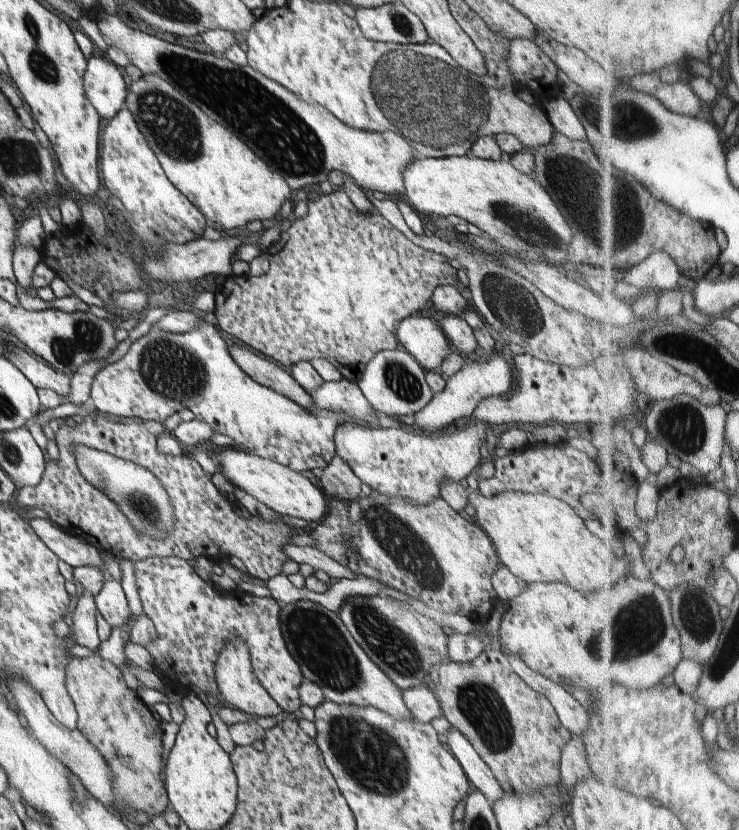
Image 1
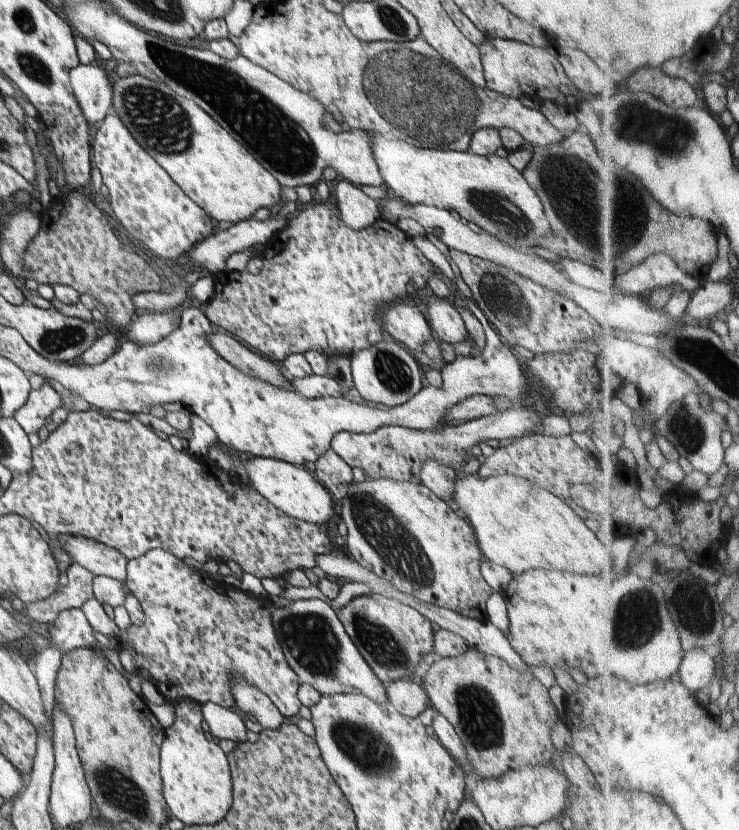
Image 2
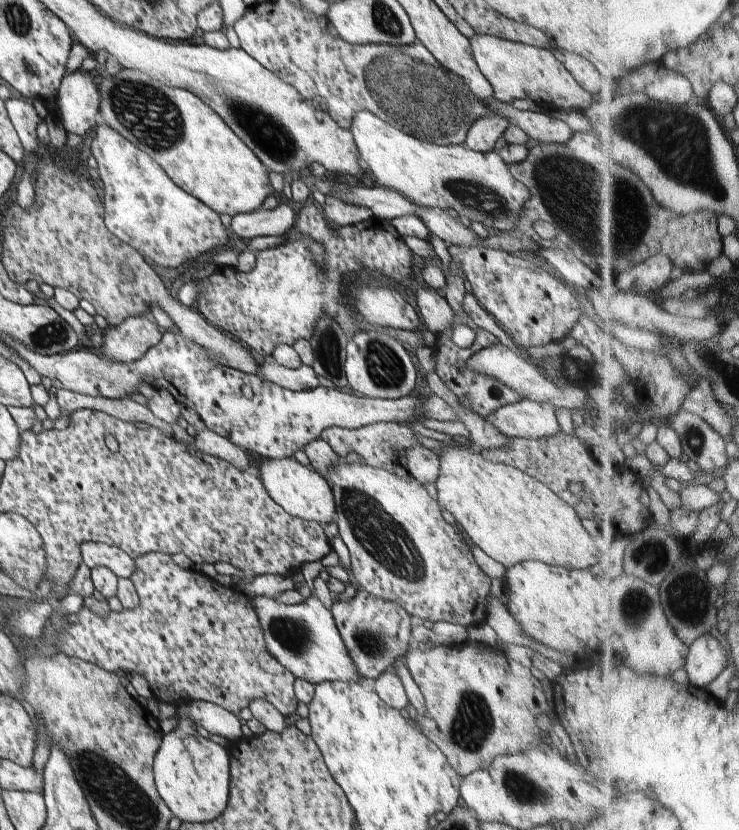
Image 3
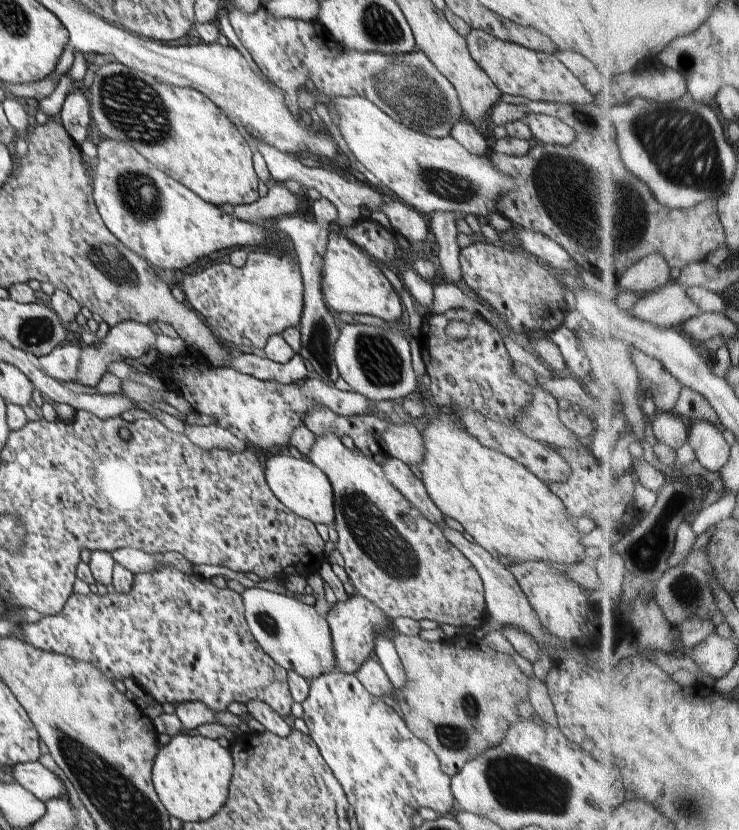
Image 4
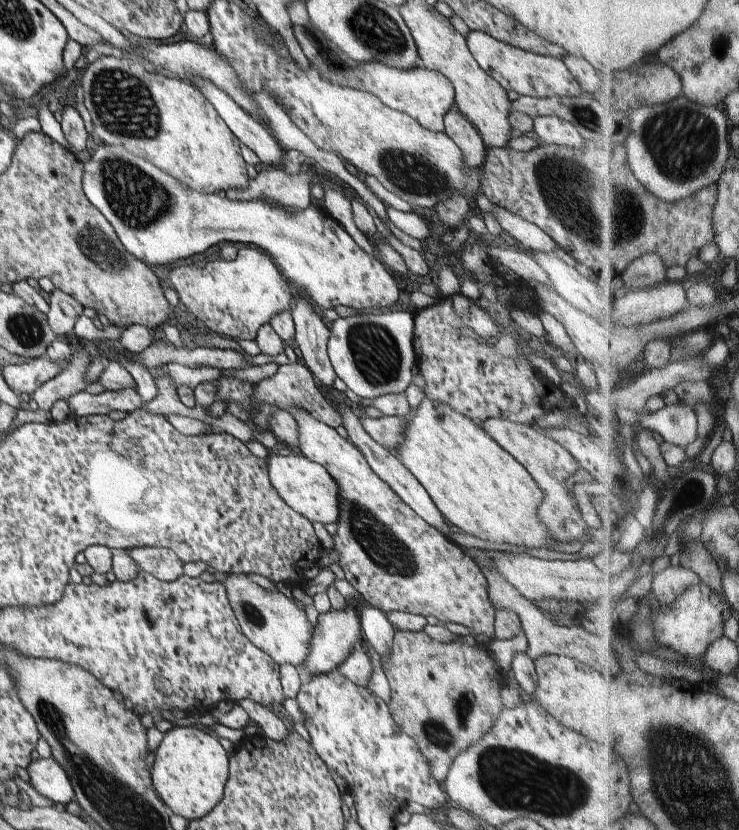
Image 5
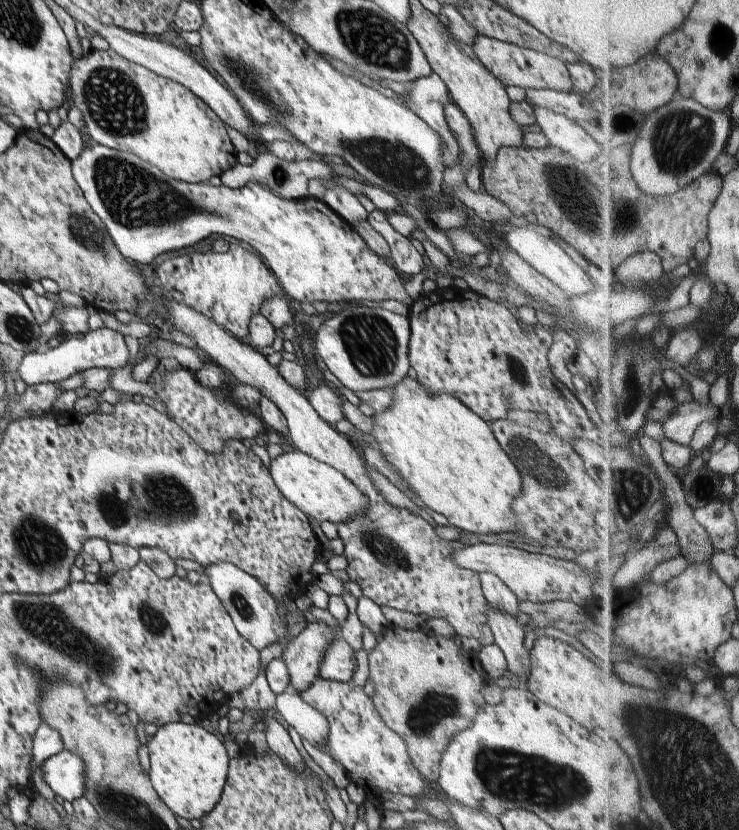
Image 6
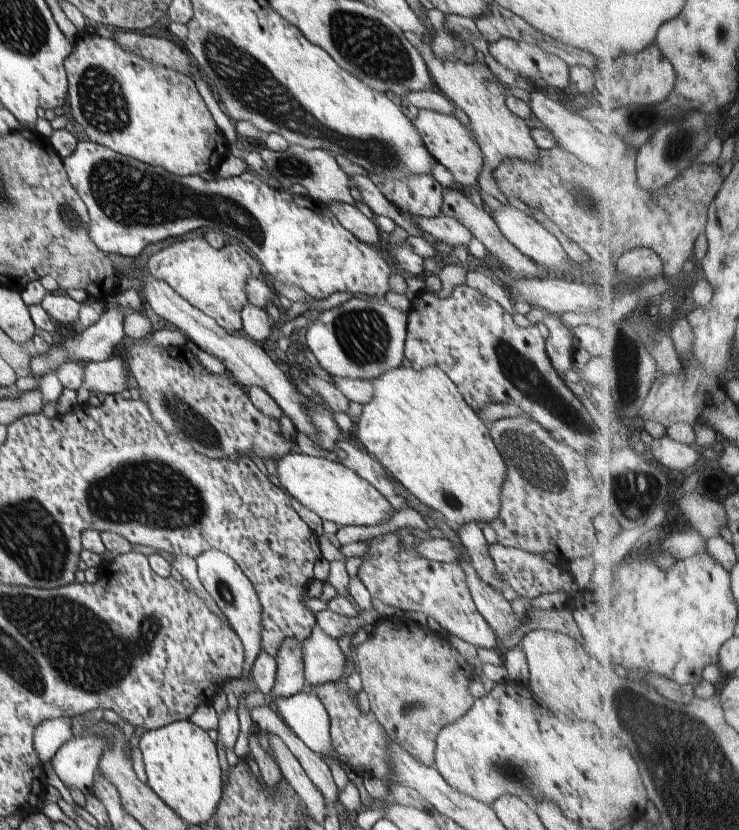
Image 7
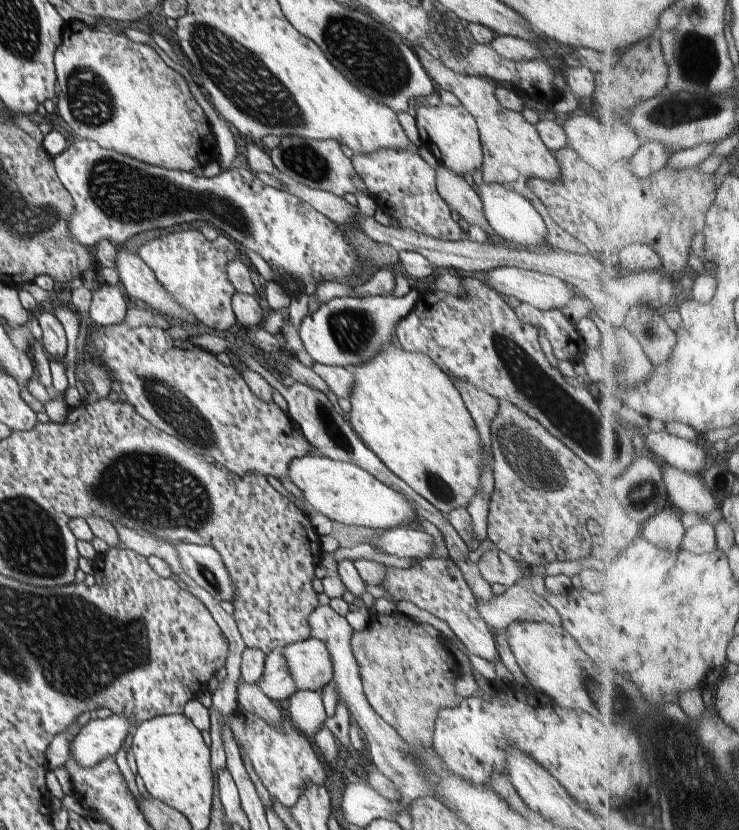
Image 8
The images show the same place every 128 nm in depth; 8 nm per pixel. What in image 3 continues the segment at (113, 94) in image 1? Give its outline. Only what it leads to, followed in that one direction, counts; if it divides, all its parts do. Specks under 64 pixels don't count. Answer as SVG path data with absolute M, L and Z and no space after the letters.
M78 69L63 76L54 113L67 132L82 136L100 122L100 103L98 77Z

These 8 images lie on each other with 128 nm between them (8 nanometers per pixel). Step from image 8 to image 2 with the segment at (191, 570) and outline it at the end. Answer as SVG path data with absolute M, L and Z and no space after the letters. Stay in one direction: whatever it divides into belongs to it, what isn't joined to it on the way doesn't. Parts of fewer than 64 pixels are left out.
M318 599L291 601L284 608L276 608L271 613L271 620L284 657L301 683L307 683L309 686L316 688L322 696L358 694L370 698L376 703L389 703L387 688L377 679L370 666L367 666L366 660L360 655L354 642L348 637L342 622L338 619L337 612L326 602Z

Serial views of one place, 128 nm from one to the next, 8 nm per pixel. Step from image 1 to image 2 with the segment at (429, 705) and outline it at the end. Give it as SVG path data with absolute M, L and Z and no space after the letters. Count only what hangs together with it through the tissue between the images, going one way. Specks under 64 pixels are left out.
M418 679L398 680L385 687L387 688L389 703L403 716L412 719L417 718L429 707L428 696L426 696L426 692L424 692Z

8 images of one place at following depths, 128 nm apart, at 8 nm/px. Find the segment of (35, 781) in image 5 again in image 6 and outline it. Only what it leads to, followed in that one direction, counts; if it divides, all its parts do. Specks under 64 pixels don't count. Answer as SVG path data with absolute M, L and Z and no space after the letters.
M66 749L47 758L39 766L44 782L55 796L65 800L67 806L84 794L84 761L77 754Z

